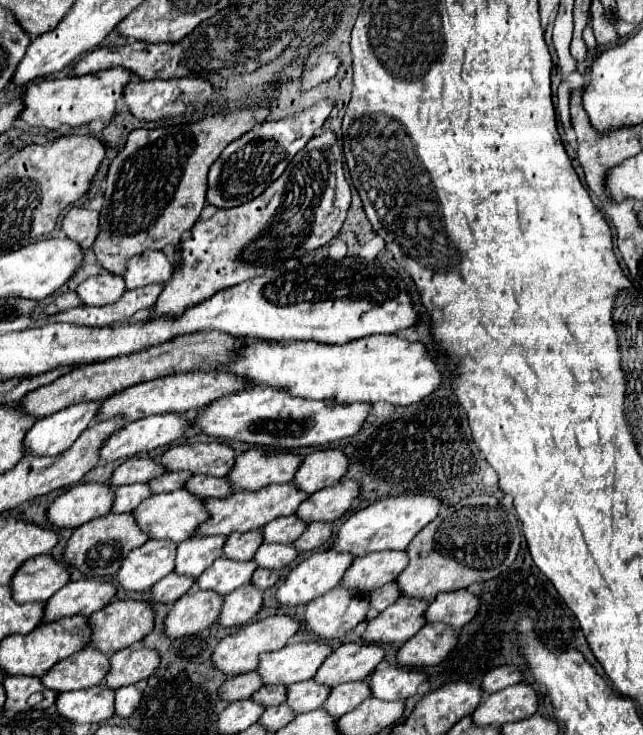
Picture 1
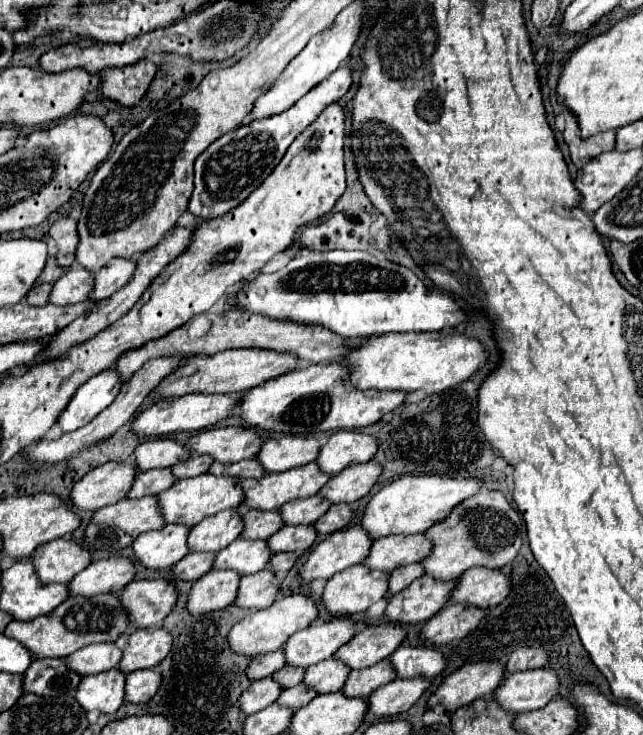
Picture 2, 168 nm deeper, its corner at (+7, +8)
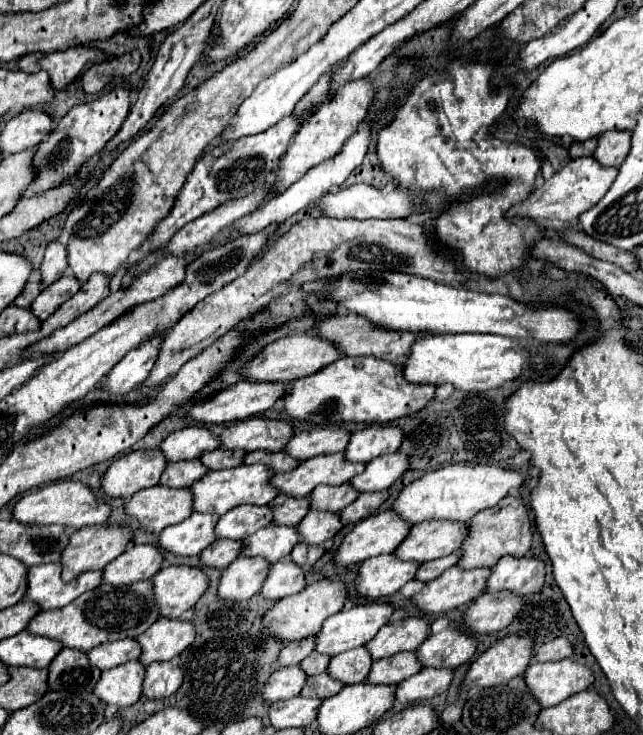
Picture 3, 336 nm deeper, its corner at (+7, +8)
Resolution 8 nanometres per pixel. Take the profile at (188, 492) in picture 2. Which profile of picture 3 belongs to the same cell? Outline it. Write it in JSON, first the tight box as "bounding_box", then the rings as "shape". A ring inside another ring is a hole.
{"bounding_box":[190,464,278,516],"shape":[[[250,464],[250,466],[236,466],[236,468],[228,468],[228,470],[208,472],[190,486],[192,510],[202,512],[202,514],[222,516],[222,514],[226,514],[228,510],[232,510],[232,508],[236,508],[240,504],[264,506],[278,494],[268,484],[268,480],[270,480],[270,470],[264,464]]]}

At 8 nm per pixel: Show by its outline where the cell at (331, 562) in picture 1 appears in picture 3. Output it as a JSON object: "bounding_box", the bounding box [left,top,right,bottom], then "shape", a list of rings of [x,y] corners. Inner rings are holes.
{"bounding_box":[334,510,412,564],"shape":[[[390,510],[360,520],[334,552],[334,564],[360,564],[366,558],[390,554],[404,540],[412,526],[406,526]]]}

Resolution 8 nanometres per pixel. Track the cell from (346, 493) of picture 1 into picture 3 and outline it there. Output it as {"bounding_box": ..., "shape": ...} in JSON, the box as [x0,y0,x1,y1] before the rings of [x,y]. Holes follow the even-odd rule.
{"bounding_box":[348,452,408,494],"shape":[[[394,452],[370,460],[366,464],[366,470],[362,474],[356,474],[348,484],[360,494],[380,492],[390,488],[406,470],[408,470],[408,456]]]}

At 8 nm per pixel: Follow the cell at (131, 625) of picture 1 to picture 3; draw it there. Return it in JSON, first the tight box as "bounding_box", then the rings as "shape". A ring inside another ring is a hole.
{"bounding_box":[154,566,208,618],"shape":[[[170,566],[154,574],[154,600],[162,618],[178,618],[190,610],[208,586],[208,578],[198,568]]]}

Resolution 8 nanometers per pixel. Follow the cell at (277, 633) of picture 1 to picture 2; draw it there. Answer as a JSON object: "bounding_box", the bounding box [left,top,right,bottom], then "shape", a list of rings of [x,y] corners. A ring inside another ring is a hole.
{"bounding_box":[228,594,318,656],"shape":[[[290,594],[290,596],[284,596],[284,598],[278,598],[272,606],[264,608],[264,610],[258,610],[258,612],[252,612],[248,614],[246,618],[242,618],[232,630],[230,630],[230,636],[228,636],[228,642],[232,646],[234,652],[240,652],[240,654],[246,654],[246,656],[258,656],[258,654],[268,654],[268,652],[274,652],[278,650],[280,646],[286,644],[286,640],[310,626],[314,620],[318,618],[318,606],[316,602],[306,596],[306,594]]]}

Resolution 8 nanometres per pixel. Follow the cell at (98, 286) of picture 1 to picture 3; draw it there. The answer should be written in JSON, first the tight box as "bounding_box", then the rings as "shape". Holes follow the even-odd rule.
{"bounding_box":[32,276,80,320],"shape":[[[62,276],[54,284],[42,288],[40,296],[32,302],[34,316],[40,316],[40,320],[46,320],[52,316],[62,302],[66,302],[70,296],[74,296],[80,290],[80,282],[76,276]]]}

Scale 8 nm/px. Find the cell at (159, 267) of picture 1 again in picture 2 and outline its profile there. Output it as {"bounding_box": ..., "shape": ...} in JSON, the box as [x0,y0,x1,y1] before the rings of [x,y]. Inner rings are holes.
{"bounding_box":[88,258,136,302],"shape":[[[126,258],[110,260],[100,272],[94,274],[94,288],[92,288],[92,296],[88,296],[88,300],[100,302],[104,298],[110,298],[132,278],[134,268],[136,268],[134,260],[126,260]]]}

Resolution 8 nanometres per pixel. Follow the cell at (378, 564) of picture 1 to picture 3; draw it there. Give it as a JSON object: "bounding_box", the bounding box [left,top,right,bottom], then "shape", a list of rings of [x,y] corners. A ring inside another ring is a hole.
{"bounding_box":[394,522,464,562],"shape":[[[424,522],[410,528],[408,536],[394,550],[400,560],[428,562],[456,552],[464,540],[464,522]]]}

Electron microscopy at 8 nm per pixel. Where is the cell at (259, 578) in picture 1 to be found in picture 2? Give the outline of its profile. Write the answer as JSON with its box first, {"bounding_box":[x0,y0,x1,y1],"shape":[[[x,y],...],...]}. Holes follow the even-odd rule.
{"bounding_box":[270,552,298,580],"shape":[[[280,552],[280,554],[272,556],[270,566],[276,572],[276,576],[282,580],[282,578],[286,578],[288,570],[296,564],[296,560],[298,560],[298,554],[294,554],[294,552]]]}

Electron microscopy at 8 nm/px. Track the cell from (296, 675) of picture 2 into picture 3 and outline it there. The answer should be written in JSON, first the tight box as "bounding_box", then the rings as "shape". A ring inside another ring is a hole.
{"bounding_box":[300,652,330,676],"shape":[[[312,652],[308,658],[304,658],[300,662],[300,668],[306,672],[306,676],[316,676],[316,674],[326,670],[328,660],[330,660],[330,656],[318,656],[318,654]]]}

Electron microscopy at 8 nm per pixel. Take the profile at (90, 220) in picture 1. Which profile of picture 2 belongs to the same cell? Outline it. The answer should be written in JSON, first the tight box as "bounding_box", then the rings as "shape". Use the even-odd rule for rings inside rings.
{"bounding_box":[50,218,78,266],"shape":[[[58,218],[50,226],[50,236],[54,238],[54,242],[58,246],[58,254],[56,254],[58,266],[72,266],[74,264],[74,252],[78,246],[76,222],[70,218]]]}

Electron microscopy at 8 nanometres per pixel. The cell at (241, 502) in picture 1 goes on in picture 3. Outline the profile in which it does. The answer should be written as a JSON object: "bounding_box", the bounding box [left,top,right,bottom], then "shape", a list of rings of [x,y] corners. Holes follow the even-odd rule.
{"bounding_box":[270,454,364,498],"shape":[[[328,454],[300,462],[292,472],[274,474],[270,478],[270,484],[290,498],[304,498],[318,484],[340,486],[346,484],[354,474],[360,474],[362,470],[364,464],[352,464],[344,460],[342,454]]]}

